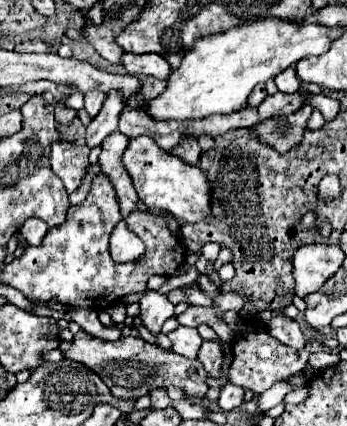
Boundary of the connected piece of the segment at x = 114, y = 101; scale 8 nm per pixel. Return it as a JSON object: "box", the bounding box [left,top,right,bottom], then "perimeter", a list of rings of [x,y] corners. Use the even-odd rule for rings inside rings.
{"box":[103,91,123,133],"perimeter":[[[117,91],[109,93],[109,95],[107,95],[107,101],[105,101],[105,105],[103,105],[103,117],[109,119],[109,133],[117,129],[117,117],[119,117],[121,109],[123,109],[121,95],[119,95]]]}

